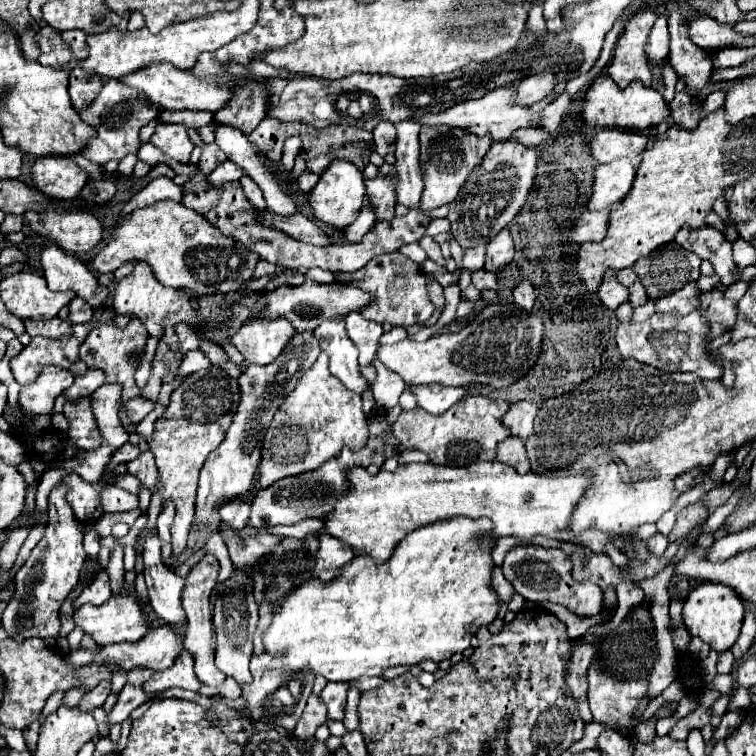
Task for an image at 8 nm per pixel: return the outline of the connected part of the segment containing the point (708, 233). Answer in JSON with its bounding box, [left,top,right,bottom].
[675,226,737,286]

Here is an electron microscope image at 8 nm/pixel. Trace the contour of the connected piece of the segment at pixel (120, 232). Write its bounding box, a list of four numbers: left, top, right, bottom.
[92,200,259,294]

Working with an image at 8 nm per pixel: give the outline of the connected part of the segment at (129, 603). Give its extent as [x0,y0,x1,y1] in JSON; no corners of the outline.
[73,594,151,646]

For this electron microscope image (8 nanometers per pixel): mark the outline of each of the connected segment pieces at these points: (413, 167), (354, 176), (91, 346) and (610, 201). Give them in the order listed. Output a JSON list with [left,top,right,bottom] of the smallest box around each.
[[391,120,423,208],[309,160,365,232],[79,316,147,404],[585,158,635,210]]

